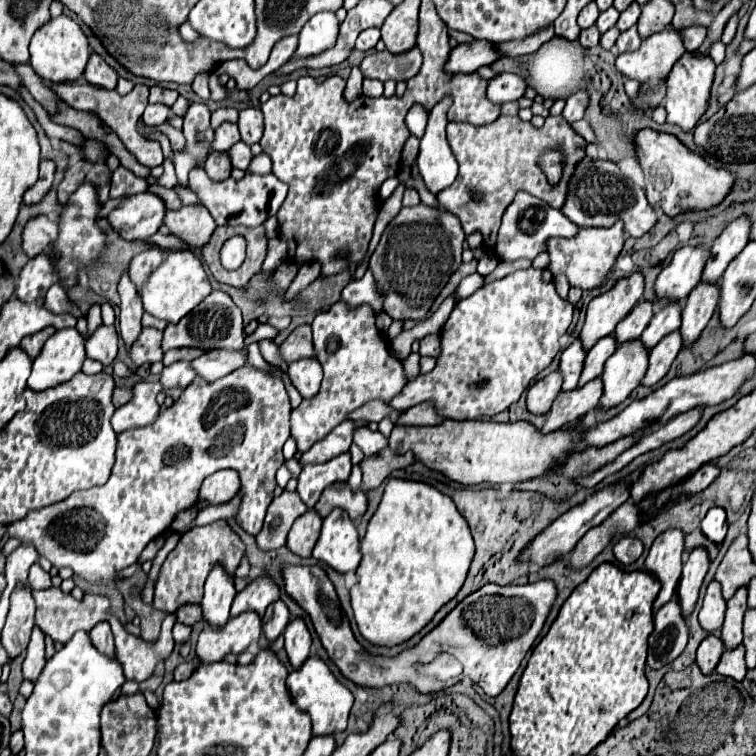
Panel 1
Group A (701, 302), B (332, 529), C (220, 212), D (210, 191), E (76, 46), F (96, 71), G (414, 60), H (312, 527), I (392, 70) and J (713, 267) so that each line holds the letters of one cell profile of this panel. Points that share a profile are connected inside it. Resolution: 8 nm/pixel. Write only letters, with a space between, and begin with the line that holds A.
A
B
C D
E
F
G I
H
J

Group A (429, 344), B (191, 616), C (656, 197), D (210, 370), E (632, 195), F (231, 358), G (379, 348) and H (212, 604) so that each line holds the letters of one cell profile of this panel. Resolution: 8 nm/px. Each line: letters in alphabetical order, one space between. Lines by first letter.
A
B
C
D F
E
G
H

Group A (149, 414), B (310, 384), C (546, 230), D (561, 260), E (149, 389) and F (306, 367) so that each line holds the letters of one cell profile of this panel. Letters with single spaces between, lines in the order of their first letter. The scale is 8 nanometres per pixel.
A E
B F
C
D

